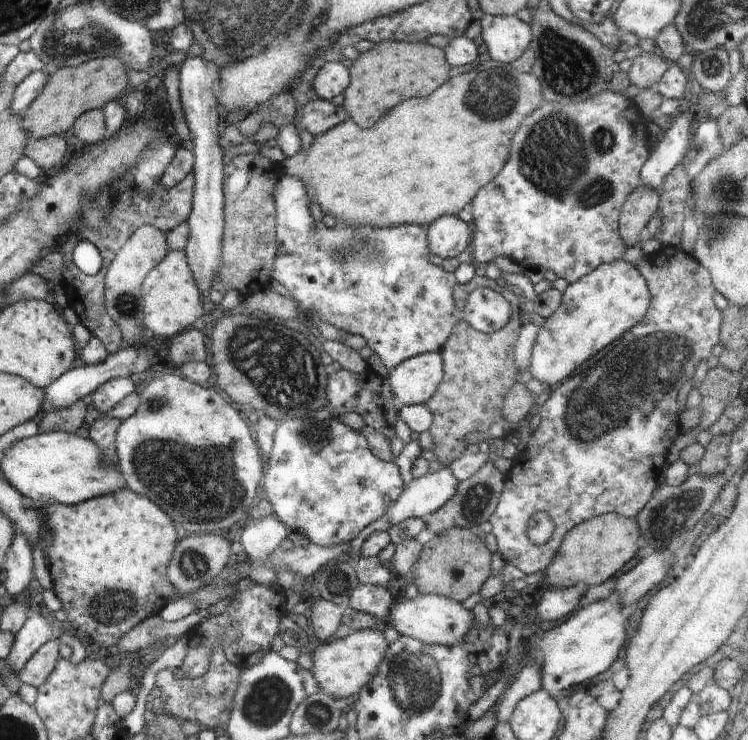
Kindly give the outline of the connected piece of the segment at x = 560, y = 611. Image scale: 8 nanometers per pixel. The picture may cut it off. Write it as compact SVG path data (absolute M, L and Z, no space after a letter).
M550 587L545 590L536 605L536 612L541 621L560 620L568 616L580 602L582 593L576 587Z

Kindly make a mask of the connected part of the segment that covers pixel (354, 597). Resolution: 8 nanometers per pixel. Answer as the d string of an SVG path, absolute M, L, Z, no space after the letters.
M359 584L358 588L352 591L348 600L348 606L352 610L374 616L378 623L383 626L387 623L395 600L387 587L373 584Z

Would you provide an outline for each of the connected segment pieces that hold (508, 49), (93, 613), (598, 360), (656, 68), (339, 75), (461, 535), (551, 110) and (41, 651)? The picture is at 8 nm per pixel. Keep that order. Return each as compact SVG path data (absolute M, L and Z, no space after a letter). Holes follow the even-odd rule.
M485 14L477 24L490 58L506 65L520 58L532 40L530 25L516 15Z
M128 488L97 496L79 505L50 504L41 510L48 522L45 554L54 594L66 611L67 621L91 649L117 644L134 626L159 614L175 598L167 568L178 542L177 526L156 503Z
M662 246L657 253L648 256L648 258L646 262L642 262L642 264L637 266L640 274L642 274L644 280L646 280L650 296L652 296L650 299L650 308L646 311L646 316L642 318L642 322L639 322L636 326L627 330L619 340L611 342L609 348L599 350L592 358L588 358L586 362L583 362L583 364L580 365L580 370L576 370L576 374L572 374L572 378L568 377L567 380L563 381L559 387L550 393L549 398L544 404L533 410L531 418L534 421L534 427L530 440L528 440L526 448L517 453L512 468L510 468L508 474L505 474L504 488L502 489L500 500L489 520L493 526L491 532L496 537L498 545L497 551L500 552L504 562L516 566L518 570L522 570L526 575L545 571L555 558L555 554L558 552L561 542L564 540L564 536L566 536L568 531L572 530L576 524L580 524L580 522L588 520L588 518L592 518L592 516L598 516L604 513L614 513L629 519L634 519L636 514L646 506L648 500L652 498L652 494L657 490L656 482L658 481L658 477L668 466L666 464L667 450L672 446L681 432L679 428L680 414L682 414L684 410L680 408L679 402L677 402L679 391L686 382L692 379L698 364L700 364L703 359L710 357L712 348L720 343L722 311L714 302L716 290L712 284L708 270L706 270L693 255L684 252L679 246ZM535 512L546 512L554 523L552 537L547 543L540 546L530 542L526 533L528 520L534 516Z
M643 51L630 66L629 81L640 88L650 89L662 78L669 65L663 57Z
M330 61L320 68L312 86L320 99L330 100L348 88L349 80L349 68L340 61Z
M451 528L434 534L422 548L422 554L409 579L419 594L436 594L462 602L478 592L492 572L491 552L476 533L466 528Z
M600 92L598 96L592 96L592 98L586 98L586 100L583 100L582 102L569 102L566 104L552 104L552 102L544 102L538 110L534 110L532 114L528 114L524 120L522 120L522 124L520 124L520 128L518 128L518 132L514 134L514 138L512 138L512 144L510 144L510 154L508 155L508 160L506 161L506 164L504 164L504 168L500 170L500 172L494 177L494 180L491 180L484 188L481 188L476 193L476 196L472 199L472 215L474 219L474 234L471 238L471 245L470 245L470 253L472 261L477 265L483 265L488 264L490 261L492 261L494 258L498 256L505 256L505 258L513 263L515 266L519 266L522 269L524 268L530 268L530 269L541 269L544 271L550 271L554 272L556 276L560 278L564 278L566 282L573 283L580 278L582 278L586 274L590 274L592 270L596 270L598 266L604 263L612 262L614 260L620 260L624 256L624 252L629 248L628 244L622 240L622 236L620 236L619 232L619 216L621 213L621 208L624 202L626 202L626 198L628 198L628 195L633 191L636 190L636 188L640 187L642 184L642 180L640 180L640 168L642 168L642 165L646 160L648 160L648 157L650 156L649 153L649 147L648 147L648 131L646 131L646 126L652 126L650 124L646 124L646 120L642 118L641 112L638 110L638 107L634 105L632 108L633 100L630 100L628 96L625 94L614 94L614 92Z
M48 641L44 643L26 662L22 672L18 674L22 684L40 688L55 670L56 662L60 658L58 651L58 641Z

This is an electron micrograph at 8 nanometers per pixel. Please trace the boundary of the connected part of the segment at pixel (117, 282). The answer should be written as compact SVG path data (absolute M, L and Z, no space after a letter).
M139 226L134 234L120 247L118 254L108 266L104 277L104 298L108 316L120 328L125 345L135 345L144 328L144 305L141 293L141 286L144 278L152 268L156 268L170 250L166 242L165 233L162 230L150 226Z

